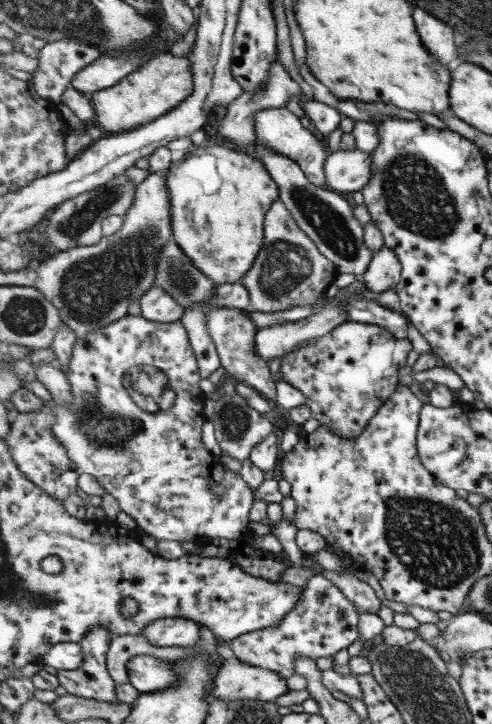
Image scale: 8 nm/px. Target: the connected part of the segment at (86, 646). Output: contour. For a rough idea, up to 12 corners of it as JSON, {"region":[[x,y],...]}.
{"region":[[87,632],[77,670],[57,670],[68,696],[118,702],[107,667],[113,632]]}

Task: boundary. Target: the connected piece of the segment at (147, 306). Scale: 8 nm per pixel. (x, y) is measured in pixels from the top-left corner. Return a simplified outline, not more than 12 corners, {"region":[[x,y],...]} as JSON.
{"region":[[153,286],[139,300],[147,320],[181,321],[184,306]]}

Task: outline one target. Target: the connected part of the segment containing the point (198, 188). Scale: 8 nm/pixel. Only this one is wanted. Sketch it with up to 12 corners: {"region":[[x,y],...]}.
{"region":[[192,145],[165,176],[173,241],[242,280],[280,199],[249,150]]}

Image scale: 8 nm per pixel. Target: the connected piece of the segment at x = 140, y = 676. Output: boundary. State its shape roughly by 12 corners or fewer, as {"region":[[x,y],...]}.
{"region":[[137,655],[127,664],[139,692],[177,688],[177,662]]}

